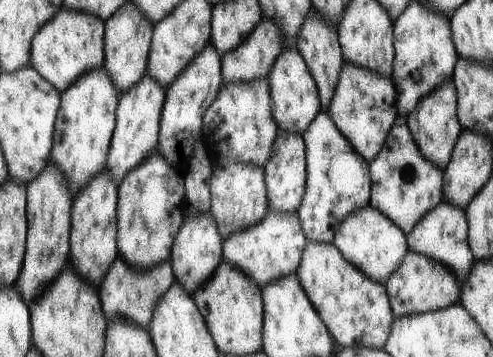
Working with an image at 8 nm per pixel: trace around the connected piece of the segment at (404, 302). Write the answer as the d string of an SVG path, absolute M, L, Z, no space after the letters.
M410 249L398 266L398 270L388 278L385 285L394 316L444 310L456 304L460 296L460 286L452 270L448 270L440 262L432 262L432 258L414 254Z

